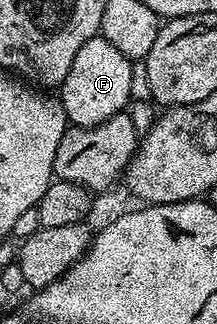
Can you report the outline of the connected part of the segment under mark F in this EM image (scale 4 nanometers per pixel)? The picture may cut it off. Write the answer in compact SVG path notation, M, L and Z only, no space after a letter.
M102 34L89 38L77 50L77 58L73 58L73 66L69 66L69 74L65 74L65 82L57 92L68 121L76 128L88 128L124 111L131 100L131 68L133 62L128 56L121 54Z

